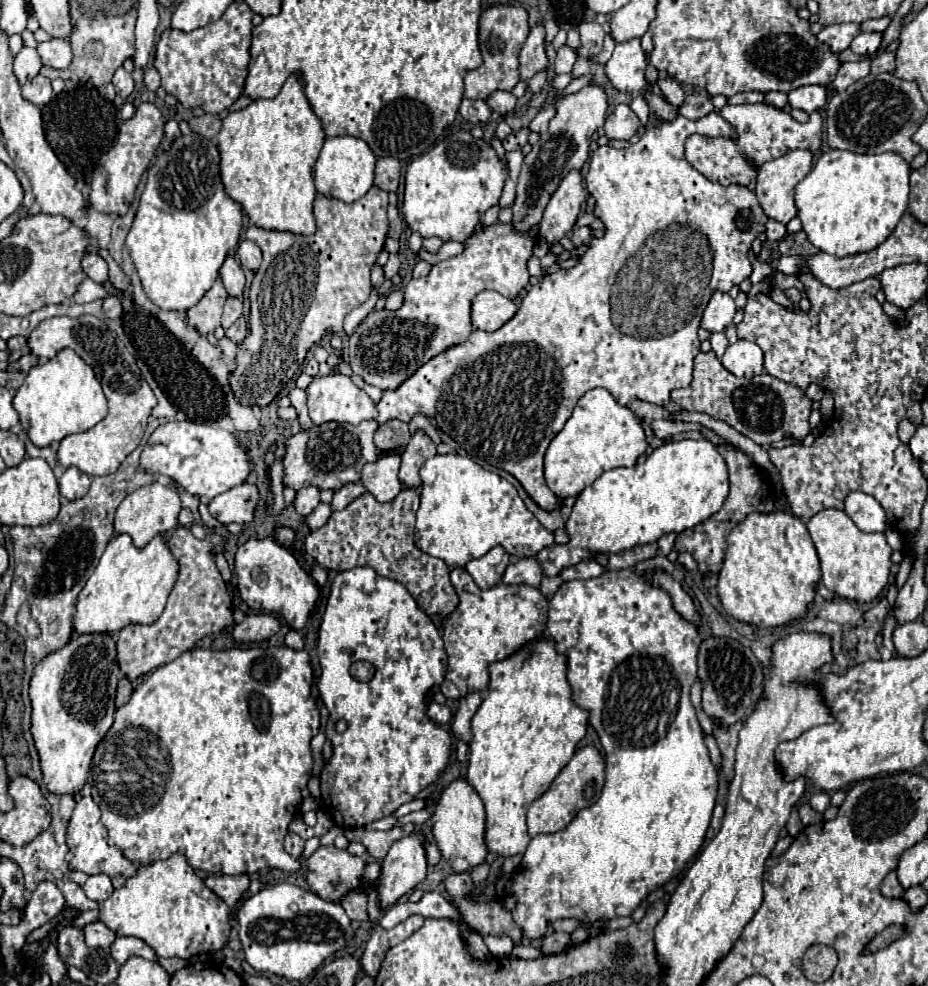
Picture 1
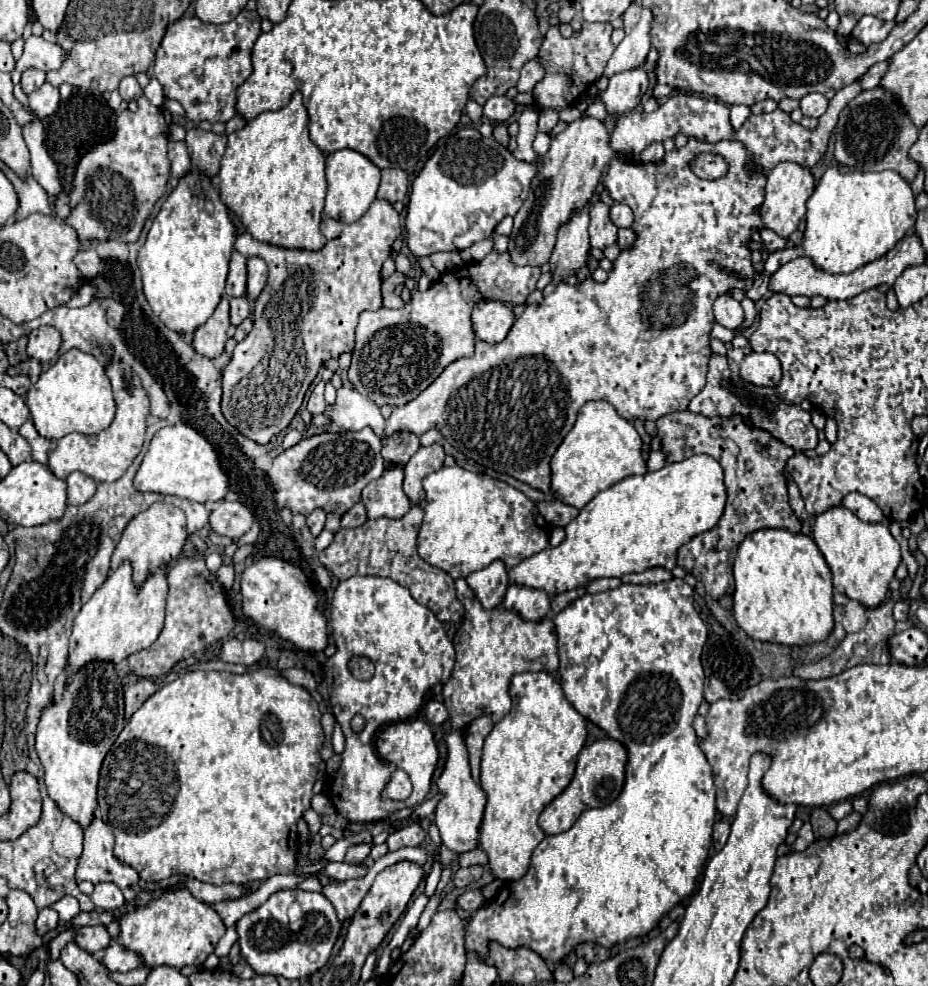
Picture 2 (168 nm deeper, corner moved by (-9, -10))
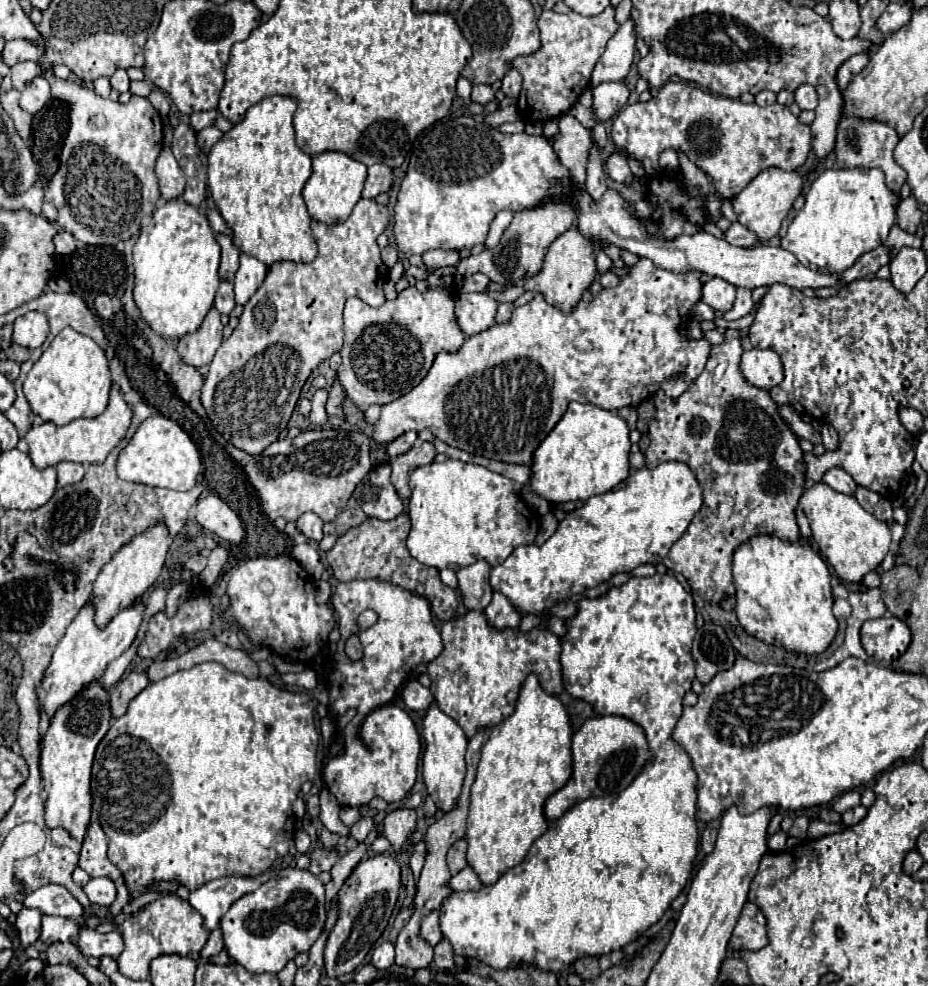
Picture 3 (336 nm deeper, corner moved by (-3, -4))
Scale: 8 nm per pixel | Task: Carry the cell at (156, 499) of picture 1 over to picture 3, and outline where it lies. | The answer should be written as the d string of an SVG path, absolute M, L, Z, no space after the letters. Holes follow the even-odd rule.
M159 524L147 530L145 534L135 536L127 546L123 546L111 558L111 562L101 570L99 578L95 580L93 594L89 598L89 604L95 608L95 624L99 628L105 628L115 618L115 614L133 606L137 600L141 600L141 596L155 584L155 580L163 570L169 544L171 544L171 536L167 534L167 528Z

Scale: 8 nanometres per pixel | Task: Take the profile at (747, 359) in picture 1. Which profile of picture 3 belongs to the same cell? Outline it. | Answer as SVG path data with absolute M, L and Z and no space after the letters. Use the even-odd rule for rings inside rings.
M753 348L741 358L743 376L759 388L773 388L783 380L783 364L777 352Z

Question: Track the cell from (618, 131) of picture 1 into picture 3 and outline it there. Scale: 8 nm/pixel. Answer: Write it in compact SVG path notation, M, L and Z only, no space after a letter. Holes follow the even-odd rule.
M683 81L668 82L649 102L637 102L625 106L613 120L611 138L617 148L625 148L629 156L637 158L643 164L645 172L651 176L653 172L655 174L659 172L657 160L663 150L673 148L675 152L677 150L685 152L689 160L695 162L697 168L701 168L709 176L715 194L719 194L721 198L735 198L765 168L773 168L773 166L781 170L801 168L811 152L809 126L799 122L799 118L795 118L787 106L777 102L765 108L757 104L743 104L741 100L711 94L697 85Z

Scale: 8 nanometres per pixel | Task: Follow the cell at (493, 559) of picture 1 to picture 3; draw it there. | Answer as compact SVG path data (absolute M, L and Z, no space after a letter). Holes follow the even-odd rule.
M477 560L475 564L457 570L463 604L469 610L483 612L487 608L487 604L491 602L493 590L489 584L489 570L491 570L491 566L483 560Z

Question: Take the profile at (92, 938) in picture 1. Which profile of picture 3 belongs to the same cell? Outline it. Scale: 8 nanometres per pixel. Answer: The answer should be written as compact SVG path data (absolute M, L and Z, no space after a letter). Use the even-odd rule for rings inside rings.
M43 916L41 920L41 940L45 944L53 944L57 940L65 942L65 940L71 940L79 934L79 926L69 920L69 918L61 918L61 916Z

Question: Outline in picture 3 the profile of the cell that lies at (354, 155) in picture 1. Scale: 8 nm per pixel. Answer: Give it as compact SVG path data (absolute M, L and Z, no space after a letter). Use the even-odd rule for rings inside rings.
M323 152L323 154L313 156L311 178L305 182L303 192L301 192L307 204L309 216L323 224L347 220L351 216L353 206L361 198L365 178L367 178L367 166L363 166L361 162L355 162L343 152Z

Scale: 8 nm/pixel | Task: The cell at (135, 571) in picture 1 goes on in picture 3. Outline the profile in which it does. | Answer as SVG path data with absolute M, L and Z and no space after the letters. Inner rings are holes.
M137 602L131 608L119 612L105 630L99 630L95 626L95 610L87 604L83 606L83 610L75 616L75 620L71 622L71 626L67 628L63 640L57 644L51 664L45 670L43 680L37 686L37 698L39 698L39 708L41 712L45 712L49 716L49 720L55 716L55 712L67 704L69 700L73 700L81 690L85 690L89 684L97 682L105 668L117 660L135 640L135 634L139 630L139 624L143 620L143 612L145 612L145 604Z

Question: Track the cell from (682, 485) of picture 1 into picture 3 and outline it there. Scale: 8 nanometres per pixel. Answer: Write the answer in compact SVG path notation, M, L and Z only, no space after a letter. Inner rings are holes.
M663 462L657 468L637 470L627 478L627 486L615 492L605 492L589 498L581 508L569 512L557 526L555 534L541 546L527 544L511 552L511 556L499 566L491 568L489 584L495 592L501 592L521 614L543 614L557 602L563 602L587 588L595 588L607 582L613 574L631 572L641 564L657 566L669 552L669 548L683 536L691 518L701 508L703 498L699 482L691 468L683 462Z

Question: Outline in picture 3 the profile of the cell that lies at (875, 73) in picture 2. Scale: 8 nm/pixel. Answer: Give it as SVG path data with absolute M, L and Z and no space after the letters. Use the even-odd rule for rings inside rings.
M855 54L855 56L847 58L847 60L837 68L837 74L835 74L835 80L837 80L839 88L845 90L847 84L851 82L851 78L853 78L855 74L859 74L859 72L867 66L867 62L869 62L869 56L867 56L867 54Z

